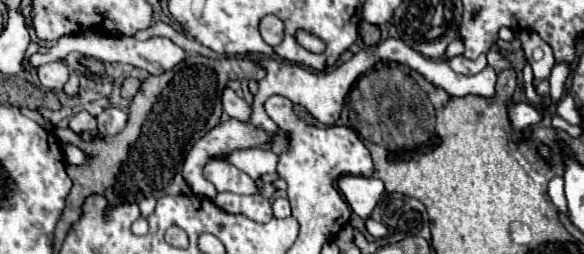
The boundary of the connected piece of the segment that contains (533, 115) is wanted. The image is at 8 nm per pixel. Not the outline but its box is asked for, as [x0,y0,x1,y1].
[510,102,542,136]

